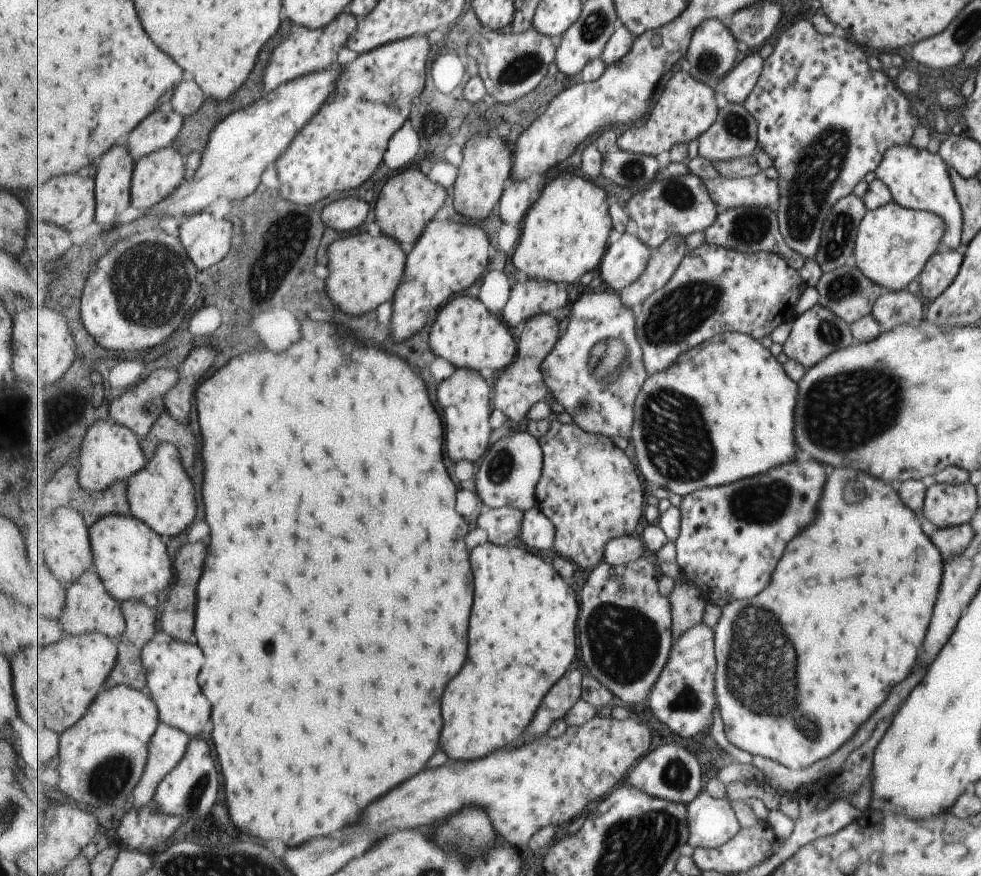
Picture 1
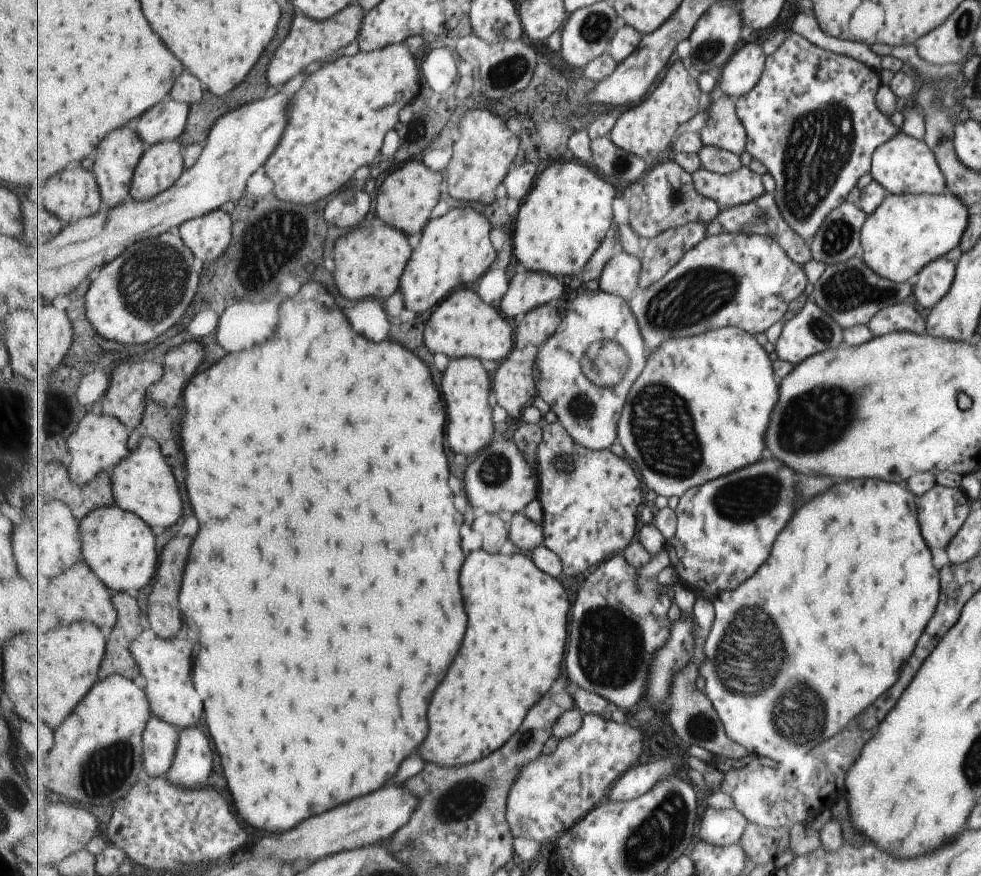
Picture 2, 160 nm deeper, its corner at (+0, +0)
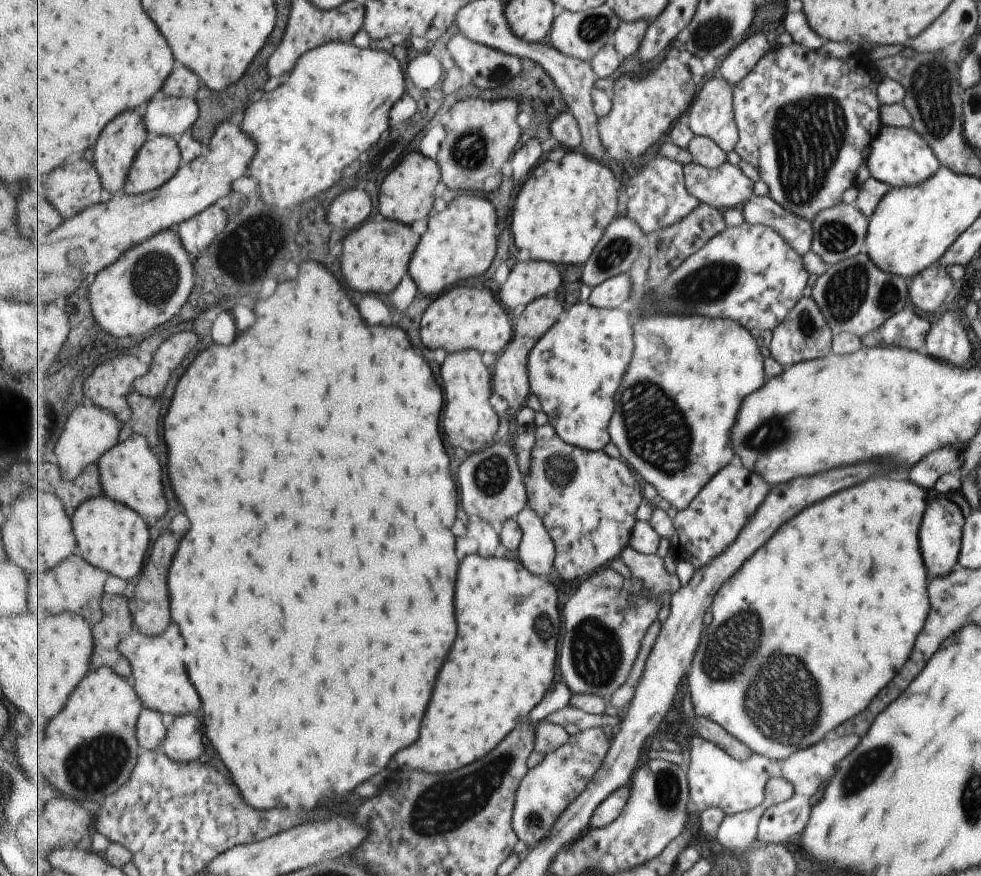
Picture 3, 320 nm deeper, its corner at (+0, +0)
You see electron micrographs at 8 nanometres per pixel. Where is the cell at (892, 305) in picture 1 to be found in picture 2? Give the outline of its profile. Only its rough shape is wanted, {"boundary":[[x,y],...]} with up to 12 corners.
{"boundary":[[904,300],[875,312],[871,337],[925,334],[924,319]]}

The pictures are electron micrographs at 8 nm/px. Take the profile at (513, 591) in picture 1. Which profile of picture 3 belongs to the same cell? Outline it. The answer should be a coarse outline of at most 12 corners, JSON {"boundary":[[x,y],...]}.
{"boundary":[[467,556],[459,638],[395,770],[451,773],[557,672],[557,588]]}

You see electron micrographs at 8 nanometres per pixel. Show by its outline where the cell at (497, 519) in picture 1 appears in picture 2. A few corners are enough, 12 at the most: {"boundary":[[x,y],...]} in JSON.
{"boundary":[[486,513],[473,528],[483,534],[483,549],[499,553],[510,541],[509,521]]}

